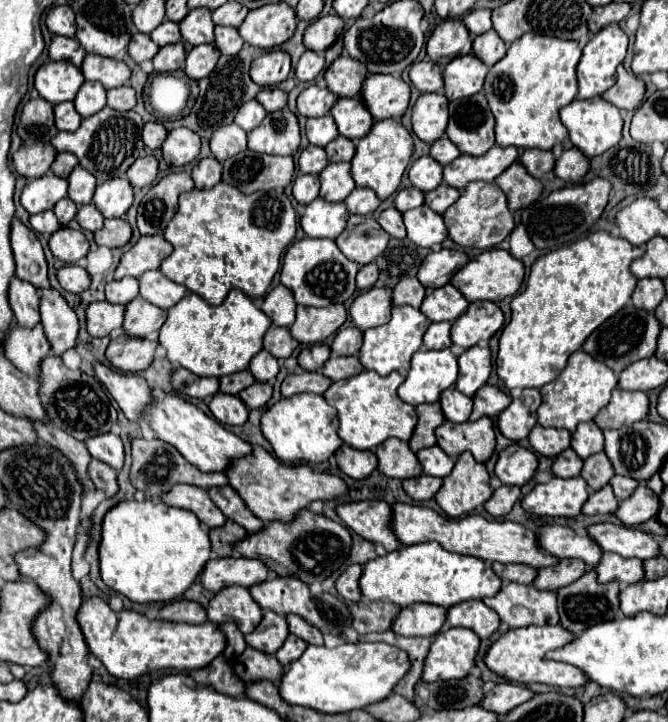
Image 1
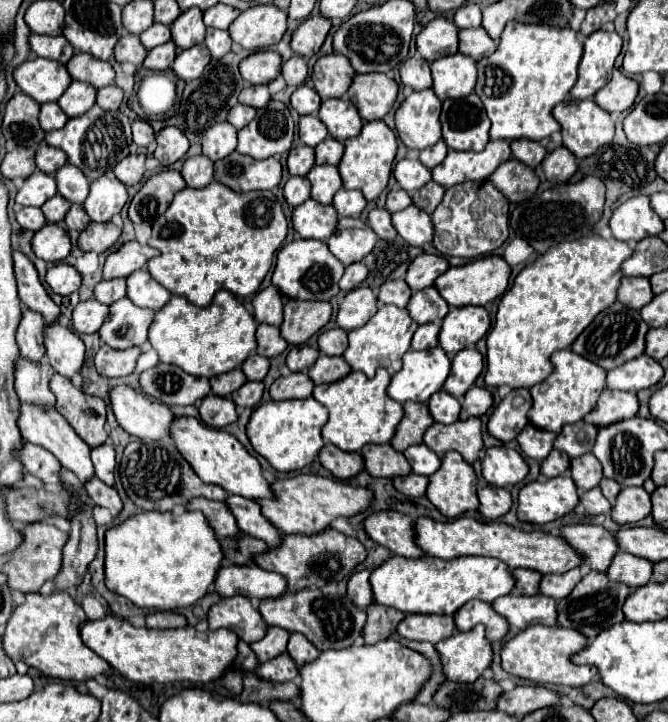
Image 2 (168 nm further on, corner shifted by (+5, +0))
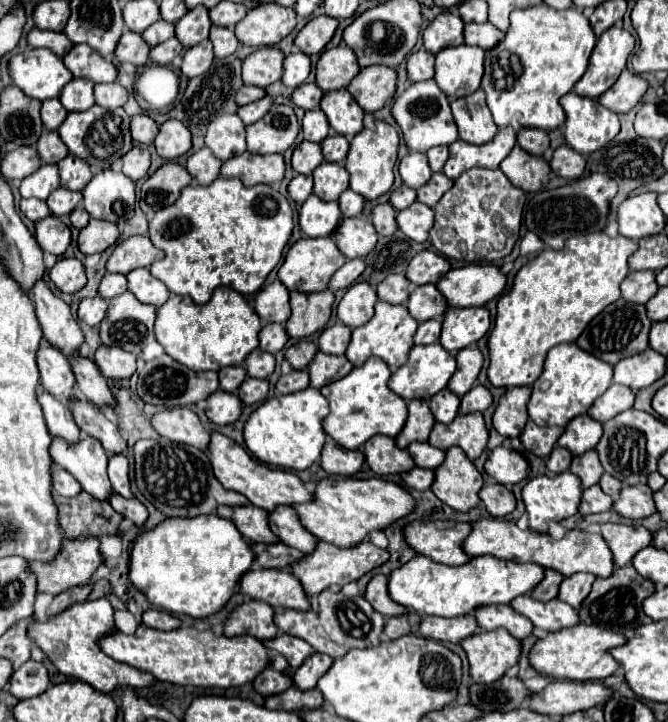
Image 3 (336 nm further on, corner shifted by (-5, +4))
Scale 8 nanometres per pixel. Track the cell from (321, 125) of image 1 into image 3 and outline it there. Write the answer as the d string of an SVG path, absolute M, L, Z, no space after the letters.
M308 110L302 120L302 134L308 142L322 142L330 132L330 124L322 110Z

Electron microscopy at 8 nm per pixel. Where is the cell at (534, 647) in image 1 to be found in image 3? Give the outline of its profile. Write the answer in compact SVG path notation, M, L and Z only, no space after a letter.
M578 624L574 628L564 628L562 632L554 632L538 640L530 652L530 664L534 670L550 678L576 680L576 682L604 680L620 668L620 664L610 656L610 648L616 648L622 644L626 644L624 634L616 634L598 626Z

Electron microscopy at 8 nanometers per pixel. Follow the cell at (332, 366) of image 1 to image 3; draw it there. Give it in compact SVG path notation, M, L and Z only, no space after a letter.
M318 352L314 360L308 364L308 374L310 374L310 386L312 388L322 388L326 384L332 384L346 376L354 366L346 360L346 356L332 356Z

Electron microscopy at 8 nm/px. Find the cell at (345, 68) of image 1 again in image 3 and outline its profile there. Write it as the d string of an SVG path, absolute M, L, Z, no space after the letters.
M348 46L324 50L316 64L316 84L322 92L348 88L352 78L360 72L356 54Z

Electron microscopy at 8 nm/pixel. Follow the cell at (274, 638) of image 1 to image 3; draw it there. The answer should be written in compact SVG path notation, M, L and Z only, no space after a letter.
M278 634L276 638L264 642L264 646L280 652L294 670L300 668L304 664L304 660L314 654L310 644L306 644L302 638L294 638L294 636L288 636L288 634Z

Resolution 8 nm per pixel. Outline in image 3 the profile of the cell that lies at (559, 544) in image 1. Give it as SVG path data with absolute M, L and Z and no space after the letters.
M602 524L602 536L608 542L614 562L618 568L626 566L638 550L652 544L652 532L644 526L626 526L626 524Z

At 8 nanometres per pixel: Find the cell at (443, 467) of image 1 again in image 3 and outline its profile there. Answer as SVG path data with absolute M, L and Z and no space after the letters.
M414 442L408 446L408 454L412 456L414 464L420 468L438 468L444 460L444 452L440 448L430 446L428 442Z

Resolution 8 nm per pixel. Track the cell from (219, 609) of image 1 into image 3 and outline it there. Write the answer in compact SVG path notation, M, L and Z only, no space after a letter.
M250 600L238 606L226 620L226 636L254 636L258 640L272 640L278 634L274 626L274 608L260 600Z

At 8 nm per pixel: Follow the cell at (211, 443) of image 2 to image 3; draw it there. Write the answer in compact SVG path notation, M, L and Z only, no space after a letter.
M212 432L212 440L210 440L210 462L212 462L212 470L214 476L220 480L220 484L226 490L234 490L244 494L254 506L264 508L266 512L274 512L276 506L296 506L296 504L304 504L314 500L314 494L310 490L306 490L304 482L286 470L278 470L278 468L270 468L266 464L258 464L242 446L238 446L232 438Z

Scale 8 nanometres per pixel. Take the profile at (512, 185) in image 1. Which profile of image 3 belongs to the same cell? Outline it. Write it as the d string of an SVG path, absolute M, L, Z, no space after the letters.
M516 146L506 156L506 160L502 160L500 168L524 192L538 192L544 190L548 184L550 166L544 156L530 156L520 146Z

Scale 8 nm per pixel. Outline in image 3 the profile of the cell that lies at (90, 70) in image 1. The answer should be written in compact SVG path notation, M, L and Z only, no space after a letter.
M88 44L74 46L64 56L66 68L74 74L74 78L88 78L92 82L114 82L116 80L116 66L102 58L98 52L94 52Z

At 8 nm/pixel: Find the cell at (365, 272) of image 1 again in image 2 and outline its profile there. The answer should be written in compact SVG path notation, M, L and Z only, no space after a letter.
M362 262L350 264L350 266L346 266L346 272L344 272L342 280L340 280L340 288L350 292L350 290L358 288L366 280L366 276L368 276L368 268L364 268Z

